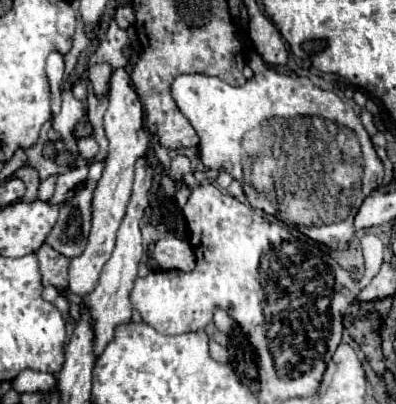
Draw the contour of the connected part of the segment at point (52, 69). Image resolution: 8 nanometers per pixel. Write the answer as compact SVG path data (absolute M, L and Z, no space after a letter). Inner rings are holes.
M50 53L48 63L46 63L46 75L50 83L50 105L52 105L52 117L60 113L62 107L62 77L64 77L64 59L60 53Z

